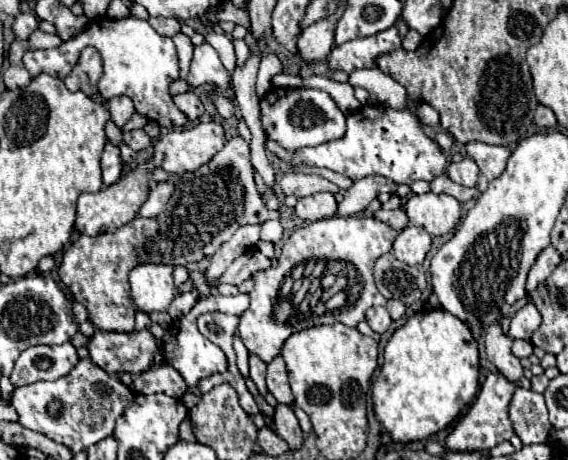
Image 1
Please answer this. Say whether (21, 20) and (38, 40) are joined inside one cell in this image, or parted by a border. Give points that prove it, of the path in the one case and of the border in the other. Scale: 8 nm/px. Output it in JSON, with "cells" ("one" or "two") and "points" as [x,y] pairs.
{"cells":"two","points":[[27,40],[28,37],[30,37],[30,35],[34,31],[36,31],[36,29],[39,28]]}

